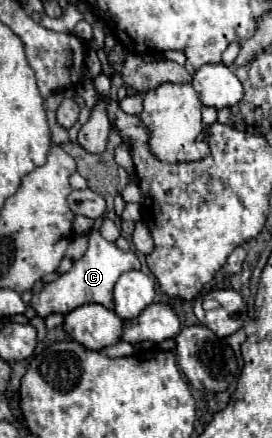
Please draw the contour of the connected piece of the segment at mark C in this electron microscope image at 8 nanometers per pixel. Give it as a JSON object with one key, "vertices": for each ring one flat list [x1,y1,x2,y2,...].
{"vertices":[[92,229,88,233,86,253,78,261,74,261,68,273,62,273,58,279,46,283,40,293,32,295,32,307,42,319,46,319,52,313,66,315,72,309,88,305,88,303,98,303,98,305,104,305,106,309,114,309,114,299,112,299,114,283,124,271,132,271,132,269,140,269,138,255,134,251,118,249,114,243,108,243,96,229]]}

